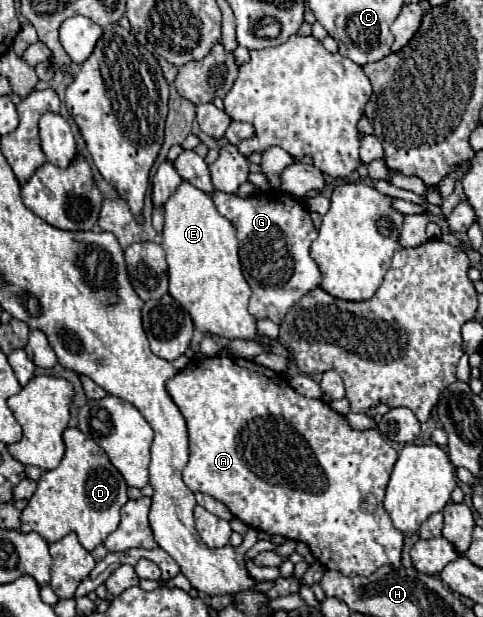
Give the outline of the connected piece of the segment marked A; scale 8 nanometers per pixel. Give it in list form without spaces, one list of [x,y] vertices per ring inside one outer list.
[[[212,356],[212,358],[190,360],[190,364],[184,370],[180,370],[174,378],[170,378],[166,382],[166,390],[188,424],[190,460],[184,468],[184,482],[192,492],[202,492],[202,494],[208,494],[208,496],[224,502],[228,506],[228,510],[236,518],[240,518],[244,524],[248,524],[250,528],[264,530],[268,534],[280,534],[284,538],[292,538],[292,540],[308,544],[312,554],[320,560],[320,564],[324,568],[334,568],[334,570],[340,570],[342,574],[348,574],[348,576],[370,576],[372,572],[376,572],[384,564],[400,566],[404,536],[398,528],[394,528],[394,524],[392,524],[392,520],[390,520],[390,516],[382,504],[384,502],[384,490],[386,490],[386,484],[388,484],[388,478],[390,478],[390,472],[392,472],[392,466],[394,466],[398,454],[382,438],[382,434],[378,430],[364,430],[364,432],[354,430],[348,424],[348,420],[342,414],[338,414],[336,410],[332,410],[326,402],[298,394],[286,382],[286,378],[282,378],[280,374],[268,370],[266,366],[256,364],[254,360],[236,358],[236,356]]]

